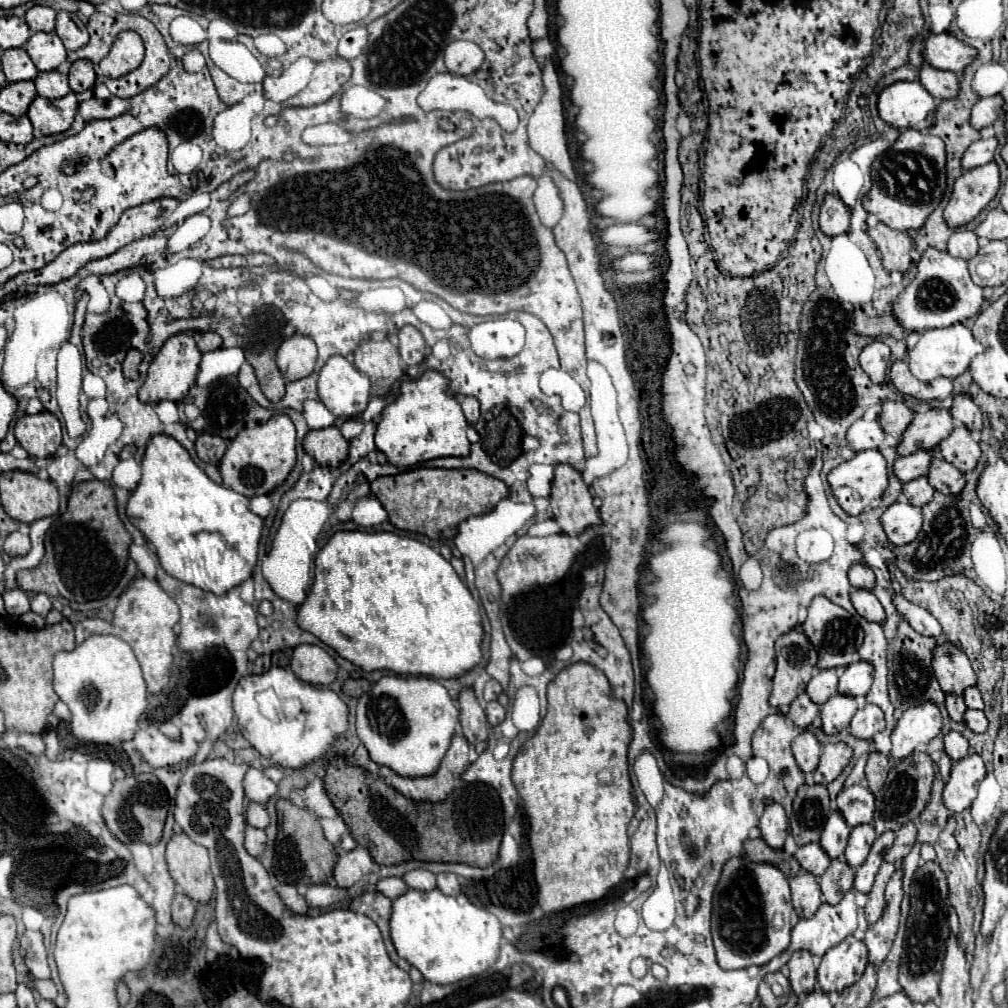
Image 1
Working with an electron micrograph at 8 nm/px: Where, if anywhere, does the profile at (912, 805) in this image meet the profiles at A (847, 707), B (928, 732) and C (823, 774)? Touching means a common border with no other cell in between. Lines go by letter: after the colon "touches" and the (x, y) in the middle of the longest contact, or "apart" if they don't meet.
A: apart
B: touches (910, 755)
C: apart

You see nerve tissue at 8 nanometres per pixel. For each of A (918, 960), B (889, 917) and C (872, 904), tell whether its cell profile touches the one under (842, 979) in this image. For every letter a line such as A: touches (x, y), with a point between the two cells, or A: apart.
A: apart
B: touches (866, 949)
C: apart

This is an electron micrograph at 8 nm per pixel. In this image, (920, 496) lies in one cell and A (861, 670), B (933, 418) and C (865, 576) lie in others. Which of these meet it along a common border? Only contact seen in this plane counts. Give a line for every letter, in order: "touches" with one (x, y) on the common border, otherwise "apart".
A: apart
B: apart
C: apart

